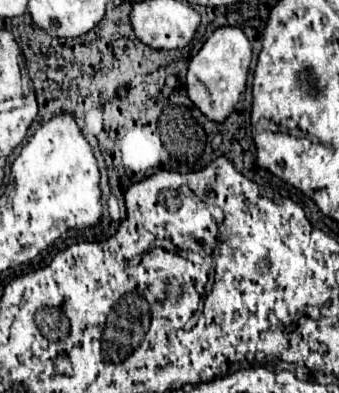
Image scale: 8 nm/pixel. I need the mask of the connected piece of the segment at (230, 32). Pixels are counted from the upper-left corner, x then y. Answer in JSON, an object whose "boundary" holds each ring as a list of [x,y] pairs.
{"boundary":[[[222,26],[212,32],[212,36],[204,42],[200,52],[192,58],[186,76],[188,96],[204,116],[222,122],[234,110],[246,88],[250,60],[252,60],[252,44],[240,28]]]}

